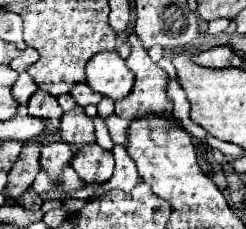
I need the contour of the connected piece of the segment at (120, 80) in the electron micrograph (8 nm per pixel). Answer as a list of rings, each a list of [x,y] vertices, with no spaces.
[[[117,51],[97,53],[91,57],[91,61],[87,61],[85,73],[87,85],[93,91],[111,97],[113,101],[129,95],[133,87],[133,73],[127,69],[125,59]]]

